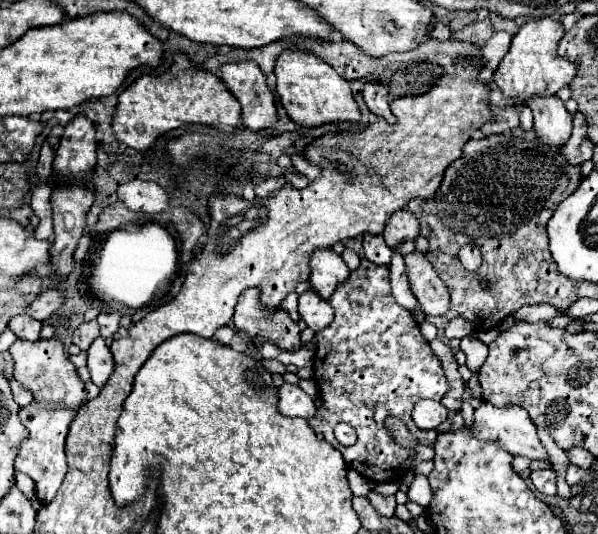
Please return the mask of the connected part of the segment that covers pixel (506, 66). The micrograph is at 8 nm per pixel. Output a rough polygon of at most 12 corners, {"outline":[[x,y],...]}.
{"outline":[[552,18],[526,22],[494,72],[504,98],[552,96],[574,78]]}

